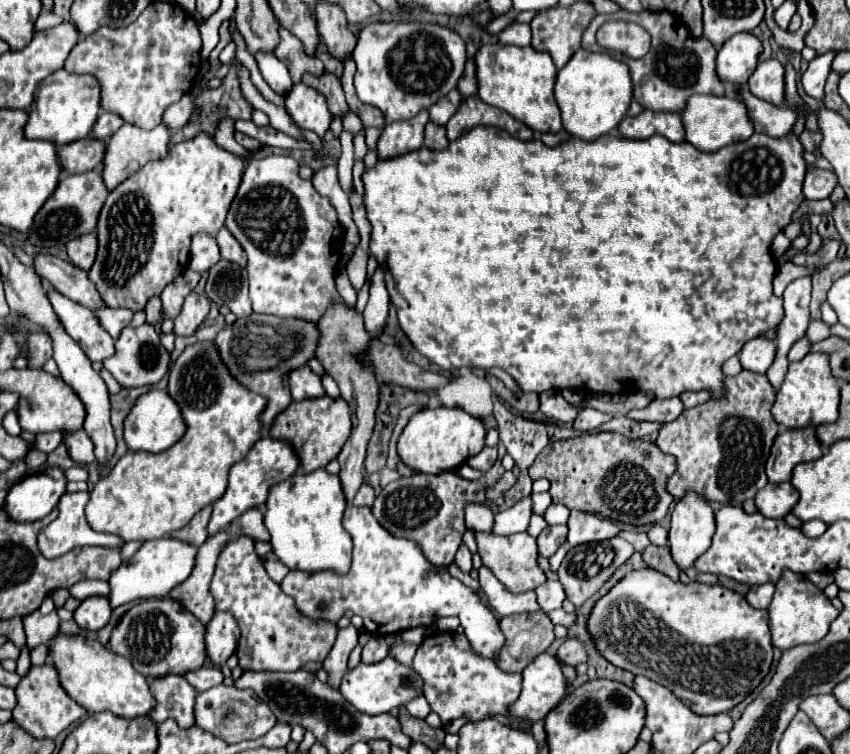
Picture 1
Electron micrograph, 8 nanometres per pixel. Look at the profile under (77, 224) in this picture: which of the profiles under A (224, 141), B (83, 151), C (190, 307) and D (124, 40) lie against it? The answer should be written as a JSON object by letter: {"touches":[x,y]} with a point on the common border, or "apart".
{"A":"apart","B":{"touches":[82,171]},"C":"apart","D":"apart"}

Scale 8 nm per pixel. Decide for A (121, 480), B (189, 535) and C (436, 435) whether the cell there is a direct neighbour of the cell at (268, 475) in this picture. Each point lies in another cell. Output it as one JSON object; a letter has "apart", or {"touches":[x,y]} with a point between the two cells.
{"A":{"touches":[231,466]},"B":{"touches":[209,521]},"C":"apart"}

